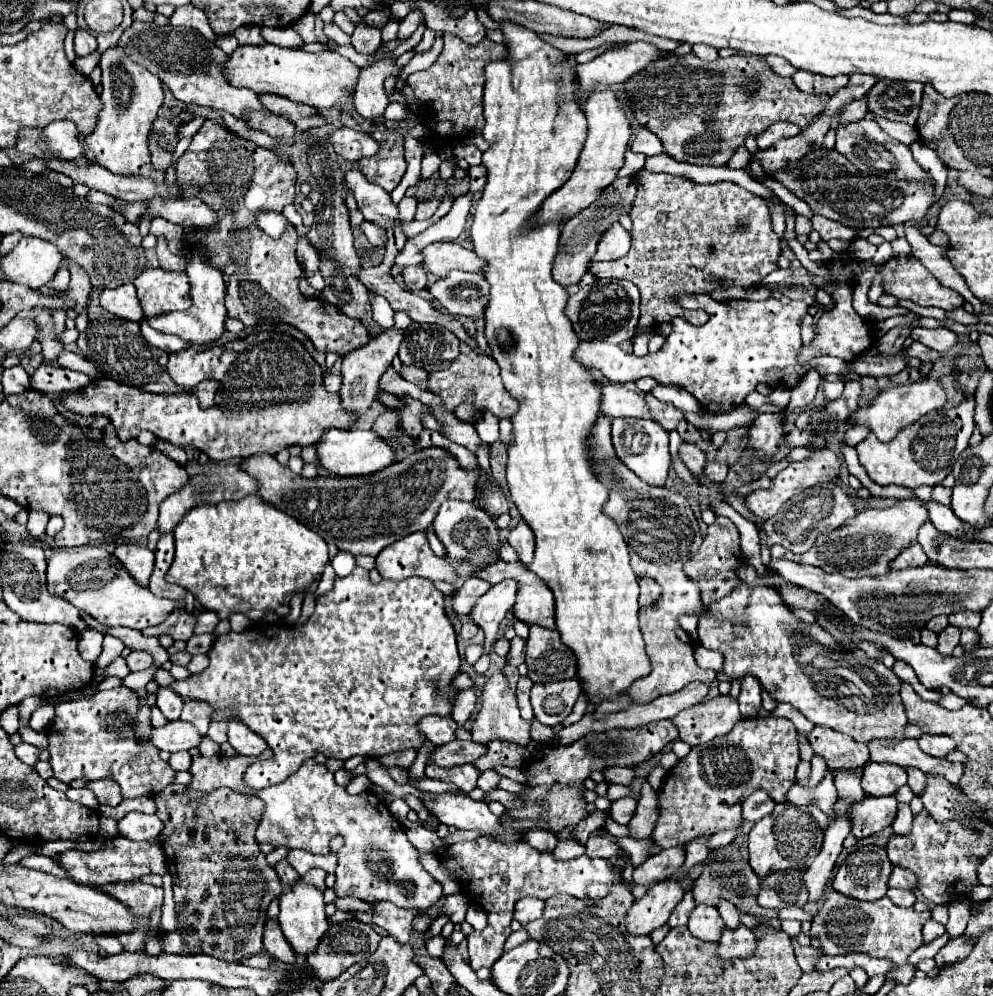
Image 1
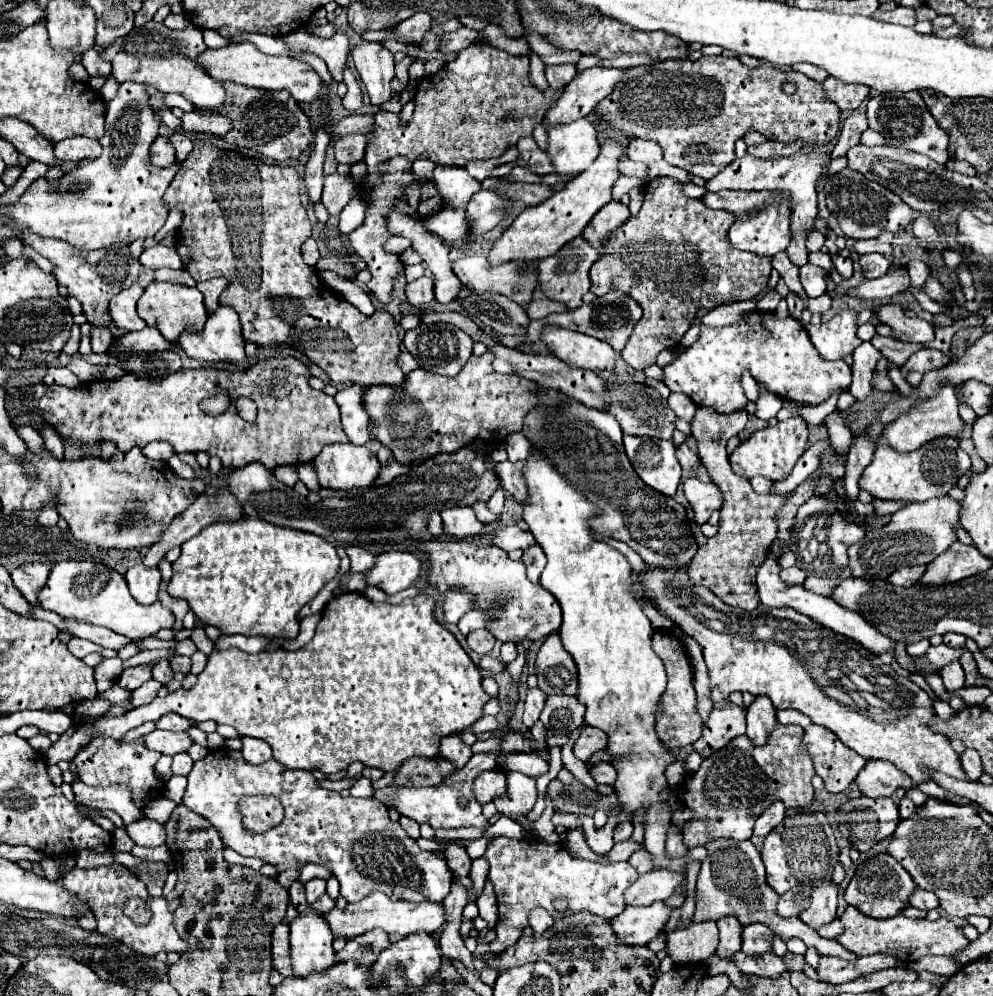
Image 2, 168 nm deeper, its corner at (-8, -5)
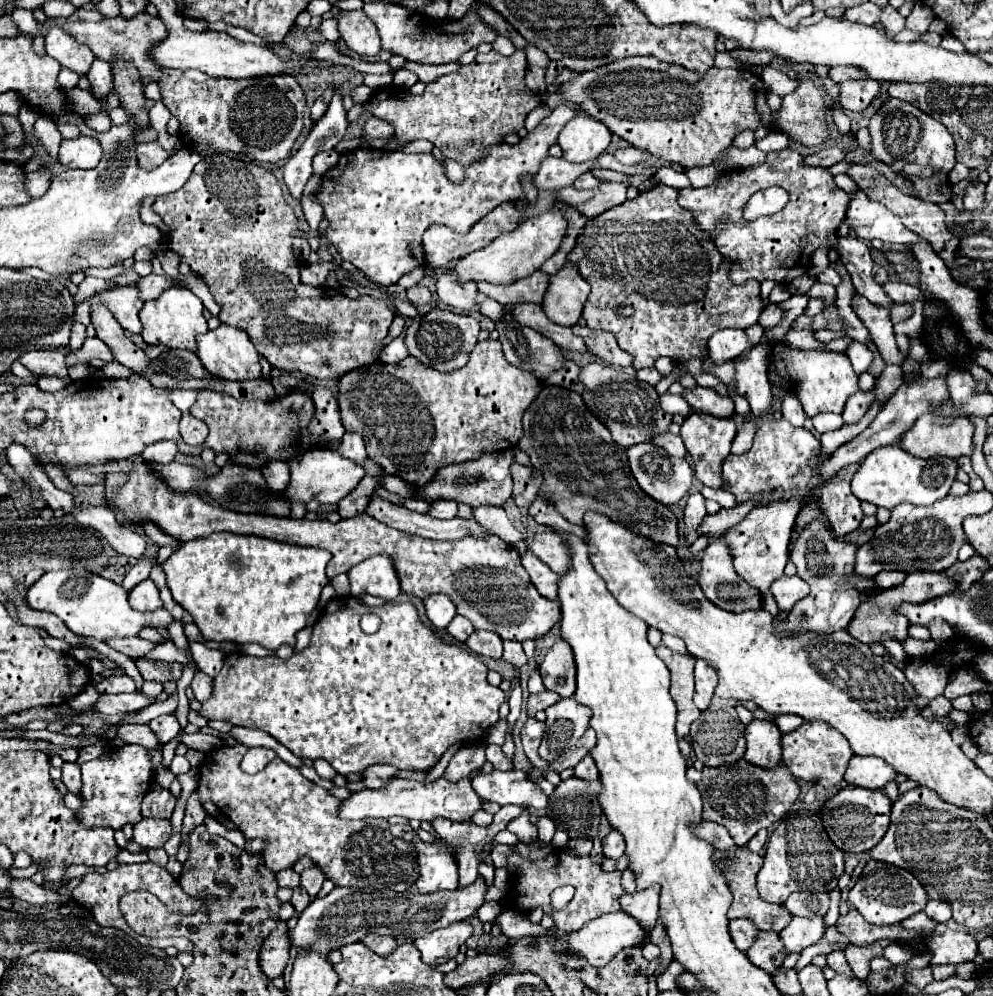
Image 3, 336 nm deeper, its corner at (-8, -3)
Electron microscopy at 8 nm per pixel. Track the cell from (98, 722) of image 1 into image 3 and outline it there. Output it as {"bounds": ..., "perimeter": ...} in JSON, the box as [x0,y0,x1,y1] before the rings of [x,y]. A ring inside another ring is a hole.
{"bounds":[76,745,152,829],"perimeter":[[[124,745],[122,749],[112,751],[112,755],[104,753],[88,763],[82,765],[82,809],[76,813],[76,819],[82,821],[86,827],[94,827],[94,825],[108,825],[112,829],[120,829],[126,823],[138,823],[142,819],[140,815],[140,803],[144,799],[144,795],[148,793],[152,785],[152,759],[146,747],[142,745]]]}

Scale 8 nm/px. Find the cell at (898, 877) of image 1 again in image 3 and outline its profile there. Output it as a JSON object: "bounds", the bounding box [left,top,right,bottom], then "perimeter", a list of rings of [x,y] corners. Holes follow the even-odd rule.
{"bounds":[924,899,952,921],"perimeter":[[[930,899],[928,903],[926,903],[926,909],[924,909],[924,913],[928,915],[928,917],[932,917],[934,921],[948,921],[950,917],[952,917],[952,913],[950,913],[950,905],[946,903],[946,901],[934,901],[934,899]]]}

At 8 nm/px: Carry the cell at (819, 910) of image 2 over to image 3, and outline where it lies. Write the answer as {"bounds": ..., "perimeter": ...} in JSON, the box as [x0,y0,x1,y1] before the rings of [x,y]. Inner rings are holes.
{"bounds":[780,917,826,953],"perimeter":[[[792,917],[790,925],[780,931],[786,953],[802,951],[822,939],[826,929],[824,917]]]}

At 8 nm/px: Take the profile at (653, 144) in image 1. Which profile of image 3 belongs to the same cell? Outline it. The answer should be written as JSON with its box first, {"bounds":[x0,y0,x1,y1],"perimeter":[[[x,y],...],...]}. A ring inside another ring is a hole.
{"bounds":[614,147,648,165],"perimeter":[[[626,147],[626,149],[618,149],[616,153],[614,153],[614,157],[622,163],[622,165],[634,165],[634,163],[638,163],[638,161],[642,161],[644,157],[646,157],[648,153],[644,151],[644,149],[638,149],[638,147]]]}

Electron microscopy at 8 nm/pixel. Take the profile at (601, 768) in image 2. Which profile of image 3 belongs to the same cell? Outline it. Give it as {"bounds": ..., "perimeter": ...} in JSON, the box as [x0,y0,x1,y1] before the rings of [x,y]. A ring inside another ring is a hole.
{"bounds":[574,755,600,781],"perimeter":[[[586,755],[576,767],[574,767],[574,775],[580,777],[580,779],[586,779],[586,781],[596,781],[600,777],[598,773],[598,767],[594,763],[594,759],[590,755]]]}

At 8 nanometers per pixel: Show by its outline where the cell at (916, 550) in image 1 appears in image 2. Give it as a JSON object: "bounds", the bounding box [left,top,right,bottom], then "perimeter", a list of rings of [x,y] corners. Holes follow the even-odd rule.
{"bounds":[888,567,926,587],"perimeter":[[[902,567],[902,569],[896,569],[888,577],[888,583],[898,585],[898,587],[912,587],[914,583],[918,583],[918,579],[922,577],[924,571],[926,571],[926,567]]]}

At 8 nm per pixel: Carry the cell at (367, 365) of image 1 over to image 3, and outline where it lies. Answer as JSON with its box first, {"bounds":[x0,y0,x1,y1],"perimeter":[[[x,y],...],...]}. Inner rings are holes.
{"bounds":[338,431,368,465],"perimeter":[[[350,431],[344,433],[342,447],[338,449],[338,453],[344,455],[344,457],[348,457],[348,459],[352,459],[352,461],[356,461],[356,463],[360,463],[360,465],[364,465],[366,457],[368,457],[366,449],[364,449],[362,437],[358,437],[358,433],[350,433]]]}

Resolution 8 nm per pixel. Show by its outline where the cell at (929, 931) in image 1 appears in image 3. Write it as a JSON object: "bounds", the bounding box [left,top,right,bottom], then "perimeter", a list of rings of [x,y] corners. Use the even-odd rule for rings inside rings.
{"bounds":[930,965,956,979],"perimeter":[[[930,965],[934,979],[946,979],[956,973],[956,965]]]}

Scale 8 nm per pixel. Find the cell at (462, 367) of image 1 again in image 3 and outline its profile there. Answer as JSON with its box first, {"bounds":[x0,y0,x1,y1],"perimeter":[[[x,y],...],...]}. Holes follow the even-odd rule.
{"bounds":[338,341,542,485],"perimeter":[[[480,341],[470,353],[468,363],[452,373],[440,373],[422,365],[414,357],[390,367],[374,363],[340,377],[338,405],[342,425],[348,431],[360,433],[366,441],[368,457],[372,457],[388,475],[396,475],[412,485],[428,483],[434,473],[448,465],[476,459],[482,453],[512,449],[522,437],[522,415],[542,391],[542,381],[534,373],[506,361],[500,341]]]}

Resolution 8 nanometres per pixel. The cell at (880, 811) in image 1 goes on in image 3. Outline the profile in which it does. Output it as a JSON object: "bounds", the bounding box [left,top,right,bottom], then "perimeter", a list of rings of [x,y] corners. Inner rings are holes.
{"bounds":[820,787,892,853],"perimeter":[[[846,787],[824,803],[820,817],[824,829],[828,831],[834,845],[838,845],[838,849],[846,853],[864,853],[870,851],[874,845],[878,845],[884,833],[888,831],[890,809],[892,809],[892,801],[882,791]]]}

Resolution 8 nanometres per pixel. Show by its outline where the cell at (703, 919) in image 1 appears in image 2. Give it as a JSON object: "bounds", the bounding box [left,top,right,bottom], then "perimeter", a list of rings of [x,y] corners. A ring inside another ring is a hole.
{"bounds":[716,917,742,955],"perimeter":[[[724,917],[724,919],[718,919],[718,929],[720,929],[720,943],[718,943],[718,949],[716,953],[718,955],[734,955],[740,951],[740,945],[742,945],[742,925],[738,919],[734,917]]]}

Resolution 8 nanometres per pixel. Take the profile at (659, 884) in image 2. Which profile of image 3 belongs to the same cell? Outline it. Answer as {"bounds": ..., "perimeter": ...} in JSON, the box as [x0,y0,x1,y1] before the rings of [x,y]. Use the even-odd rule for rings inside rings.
{"bounds":[620,885,660,929],"perimeter":[[[652,885],[650,889],[644,891],[624,893],[620,897],[620,909],[636,917],[646,929],[652,929],[658,919],[658,899],[660,899],[660,889],[658,885]]]}

